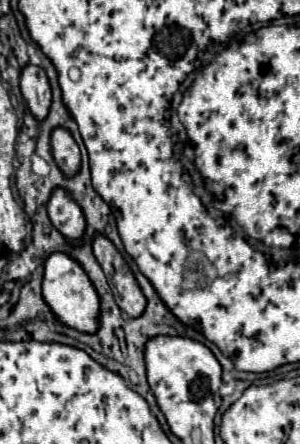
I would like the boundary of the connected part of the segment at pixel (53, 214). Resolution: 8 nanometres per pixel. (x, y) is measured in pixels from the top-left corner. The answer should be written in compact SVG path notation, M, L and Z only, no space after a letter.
M53 189L51 199L47 203L47 213L51 223L65 235L75 239L79 243L83 229L85 229L85 217L81 213L81 207L77 201L73 201L73 195L67 189Z

